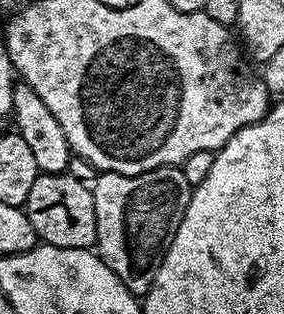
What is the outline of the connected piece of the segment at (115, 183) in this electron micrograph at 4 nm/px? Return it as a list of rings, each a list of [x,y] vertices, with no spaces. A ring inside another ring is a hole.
[[[177,165],[157,167],[141,175],[99,173],[91,185],[97,215],[94,248],[128,291],[145,295],[157,279],[163,256],[181,227],[181,219],[191,202],[193,186]]]

